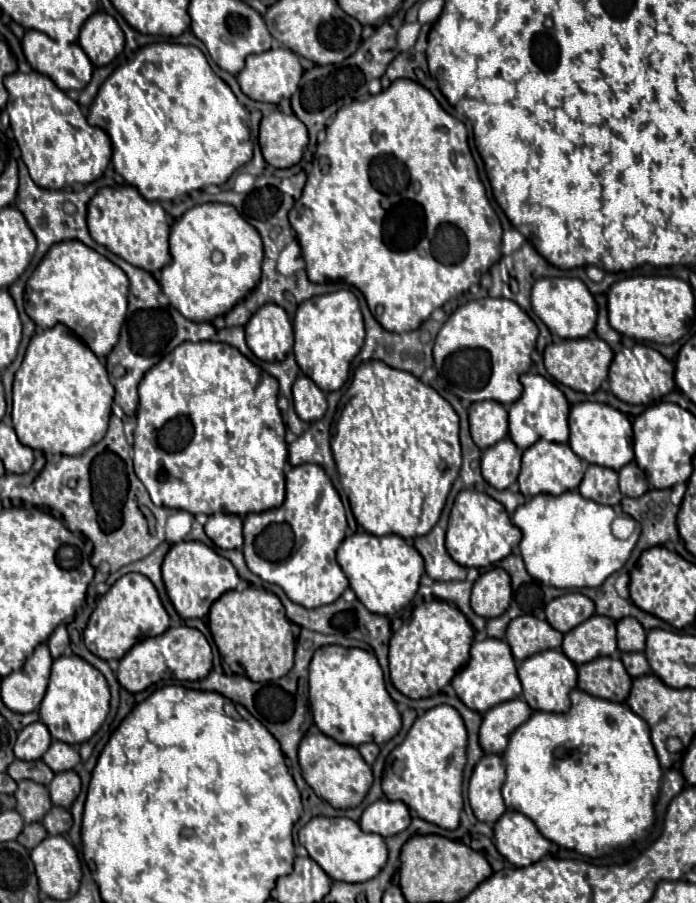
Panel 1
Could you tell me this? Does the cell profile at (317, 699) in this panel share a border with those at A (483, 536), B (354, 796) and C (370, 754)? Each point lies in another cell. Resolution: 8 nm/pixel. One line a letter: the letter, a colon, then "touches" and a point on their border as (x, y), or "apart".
A: apart
B: touches (335, 739)
C: touches (367, 742)

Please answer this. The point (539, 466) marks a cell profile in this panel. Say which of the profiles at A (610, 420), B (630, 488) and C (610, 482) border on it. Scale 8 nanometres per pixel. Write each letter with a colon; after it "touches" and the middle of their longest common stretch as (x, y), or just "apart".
A: touches (576, 453)
B: apart
C: touches (582, 477)

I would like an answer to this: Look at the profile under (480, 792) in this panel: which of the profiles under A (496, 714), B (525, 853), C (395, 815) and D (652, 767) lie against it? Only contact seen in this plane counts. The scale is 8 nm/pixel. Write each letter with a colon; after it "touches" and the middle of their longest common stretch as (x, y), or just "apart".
A: touches (493, 752)
B: touches (499, 817)
C: apart
D: touches (503, 782)

